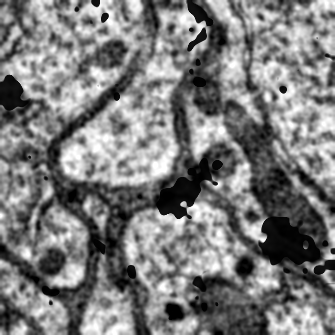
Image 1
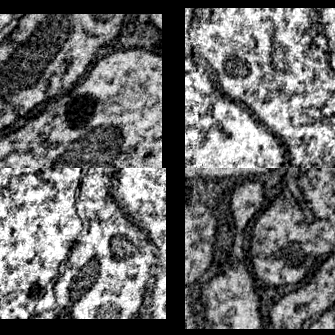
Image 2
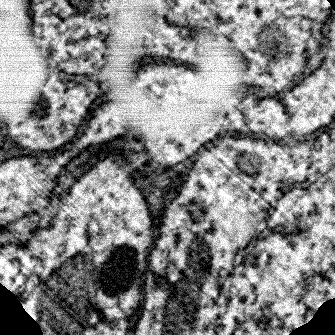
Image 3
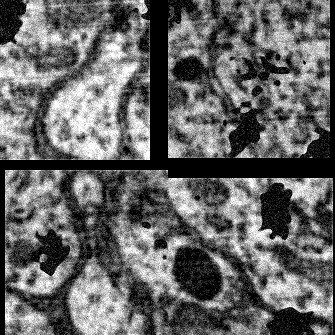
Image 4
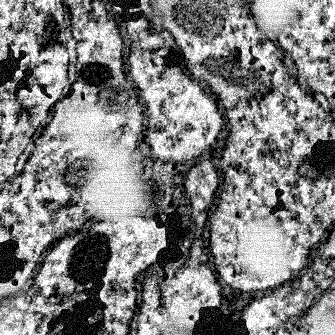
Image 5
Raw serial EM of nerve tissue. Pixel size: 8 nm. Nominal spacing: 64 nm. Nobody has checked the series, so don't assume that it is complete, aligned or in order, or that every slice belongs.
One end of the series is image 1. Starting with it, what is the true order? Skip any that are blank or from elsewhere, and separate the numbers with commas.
1, 2, 3, 4, 5

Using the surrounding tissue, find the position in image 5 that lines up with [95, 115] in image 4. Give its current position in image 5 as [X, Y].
[174, 120]

